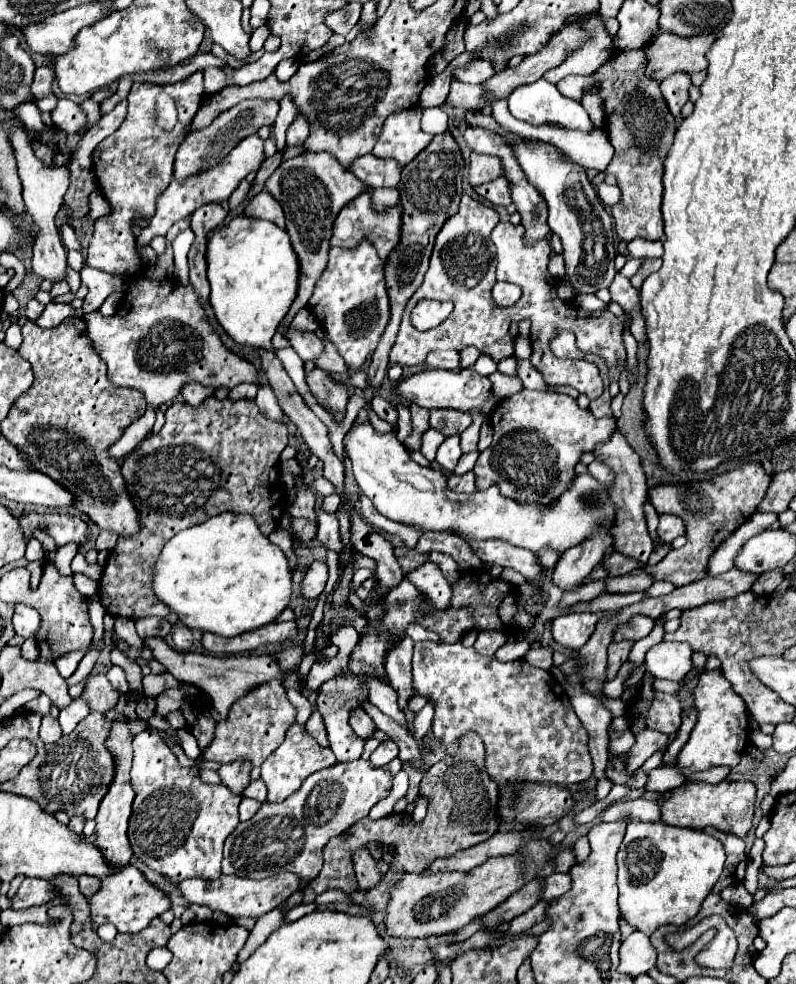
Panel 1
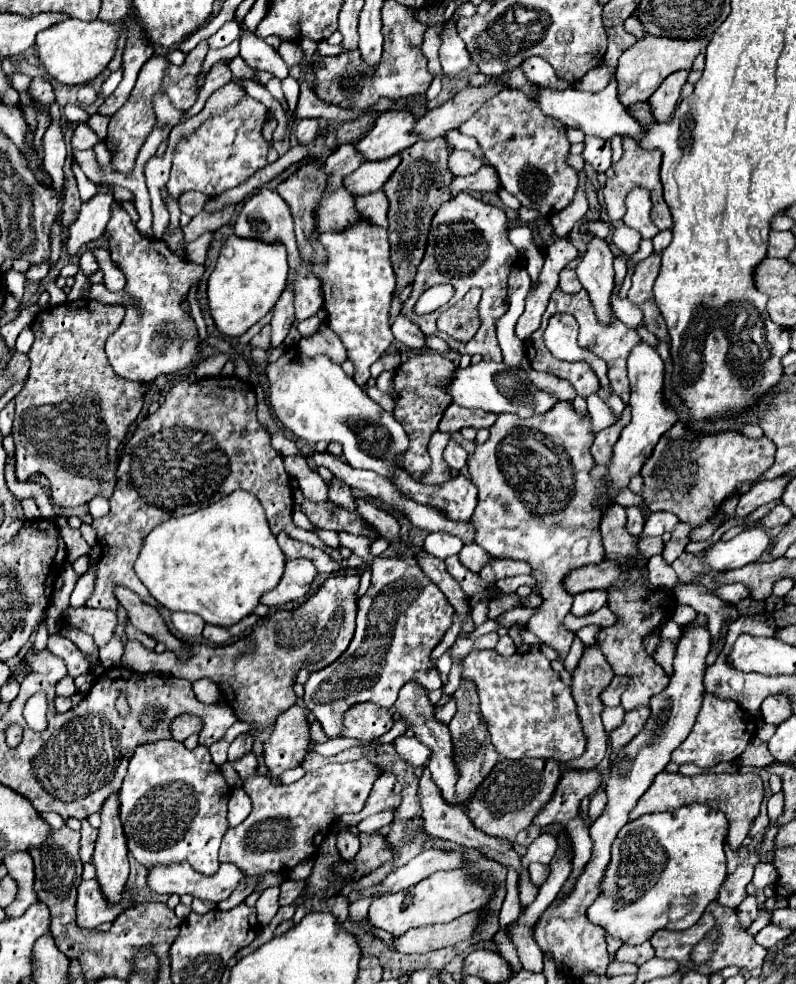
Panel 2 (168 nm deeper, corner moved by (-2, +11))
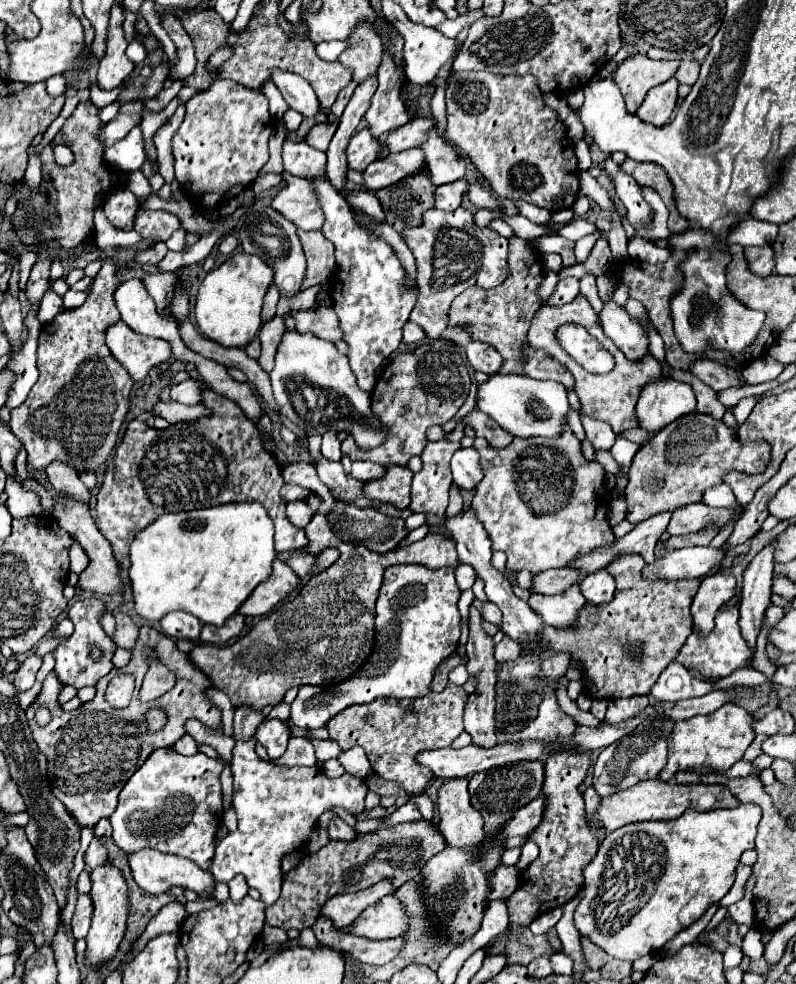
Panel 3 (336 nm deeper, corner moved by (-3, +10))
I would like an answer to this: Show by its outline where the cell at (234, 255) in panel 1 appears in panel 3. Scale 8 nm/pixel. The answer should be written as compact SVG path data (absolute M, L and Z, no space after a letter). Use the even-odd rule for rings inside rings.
M233 253L233 257L229 257L223 265L209 271L199 287L195 303L195 319L199 331L223 347L243 347L253 341L261 327L259 315L263 307L263 297L273 283L273 277L275 269L267 265L261 257Z

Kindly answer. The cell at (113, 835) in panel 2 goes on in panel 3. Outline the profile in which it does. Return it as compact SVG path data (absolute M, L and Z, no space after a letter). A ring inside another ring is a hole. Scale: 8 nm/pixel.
M107 859L101 867L91 871L91 899L93 899L93 923L87 933L87 961L91 965L99 965L101 961L111 959L117 953L117 947L125 933L125 921L129 915L129 895L127 895L127 881L123 873L113 867L113 861Z

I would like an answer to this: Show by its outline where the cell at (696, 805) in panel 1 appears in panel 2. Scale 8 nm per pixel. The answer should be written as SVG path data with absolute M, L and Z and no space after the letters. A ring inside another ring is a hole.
M660 772L648 792L644 792L642 800L636 804L636 808L630 812L630 820L636 820L644 814L654 814L654 812L668 812L676 810L684 804L700 802L708 804L714 810L720 810L728 816L730 829L728 832L728 842L732 850L738 850L742 842L748 836L748 832L758 816L760 802L764 796L762 780L756 774L700 774L700 776L684 776L684 774L670 774L670 772Z

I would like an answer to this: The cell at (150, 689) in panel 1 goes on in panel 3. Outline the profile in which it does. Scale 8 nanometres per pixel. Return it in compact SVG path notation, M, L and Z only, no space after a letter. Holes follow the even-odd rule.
M207 687L207 689L205 689L205 697L207 697L215 707L219 707L219 709L223 711L223 727L227 729L225 735L231 737L231 733L233 733L231 721L233 721L233 711L235 711L235 709L233 709L229 697L225 697L225 693L219 691L219 689L215 689L215 687Z

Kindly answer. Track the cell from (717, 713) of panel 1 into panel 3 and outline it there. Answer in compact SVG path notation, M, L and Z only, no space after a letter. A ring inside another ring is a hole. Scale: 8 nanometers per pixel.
M727 703L709 715L695 715L687 721L677 721L677 729L673 729L669 737L669 761L659 779L669 781L679 769L691 771L695 767L711 767L719 773L727 771L735 761L743 757L753 739L753 717L735 703Z

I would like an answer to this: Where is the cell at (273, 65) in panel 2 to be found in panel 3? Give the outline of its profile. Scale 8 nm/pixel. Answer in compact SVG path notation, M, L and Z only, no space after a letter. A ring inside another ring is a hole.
M271 69L271 81L277 85L291 109L299 111L305 117L313 117L319 111L319 101L303 77L281 69Z

